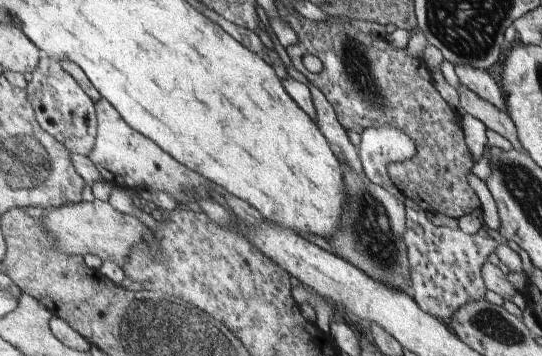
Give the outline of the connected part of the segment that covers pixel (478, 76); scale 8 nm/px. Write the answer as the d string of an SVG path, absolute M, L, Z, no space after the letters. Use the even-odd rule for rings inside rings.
M454 64L453 66L462 84L486 101L493 103L497 108L505 111L505 93L486 70L475 68L471 65Z

